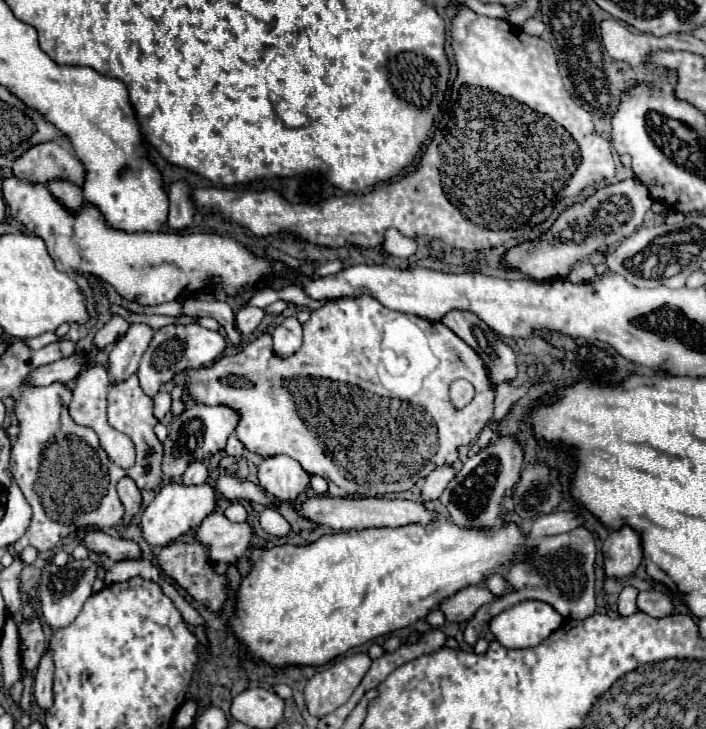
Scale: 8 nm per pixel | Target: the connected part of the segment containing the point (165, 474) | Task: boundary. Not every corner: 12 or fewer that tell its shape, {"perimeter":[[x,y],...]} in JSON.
{"perimeter":[[194,404],[162,440],[162,478],[226,448],[240,414]]}

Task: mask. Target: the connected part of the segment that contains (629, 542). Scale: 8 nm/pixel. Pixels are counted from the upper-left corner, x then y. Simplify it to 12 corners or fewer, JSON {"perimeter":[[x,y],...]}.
{"perimeter":[[632,528],[610,532],[602,546],[604,576],[626,578],[642,562]]}

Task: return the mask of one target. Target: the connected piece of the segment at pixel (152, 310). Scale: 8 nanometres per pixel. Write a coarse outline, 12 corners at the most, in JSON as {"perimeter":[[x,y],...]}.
{"perimeter":[[130,302],[128,310],[134,314],[166,314],[182,316],[180,302],[160,306],[140,306]]}

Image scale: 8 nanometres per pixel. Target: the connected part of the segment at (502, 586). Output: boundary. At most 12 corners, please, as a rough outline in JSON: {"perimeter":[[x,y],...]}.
{"perimeter":[[500,574],[484,578],[484,588],[492,594],[504,594],[508,584]]}

